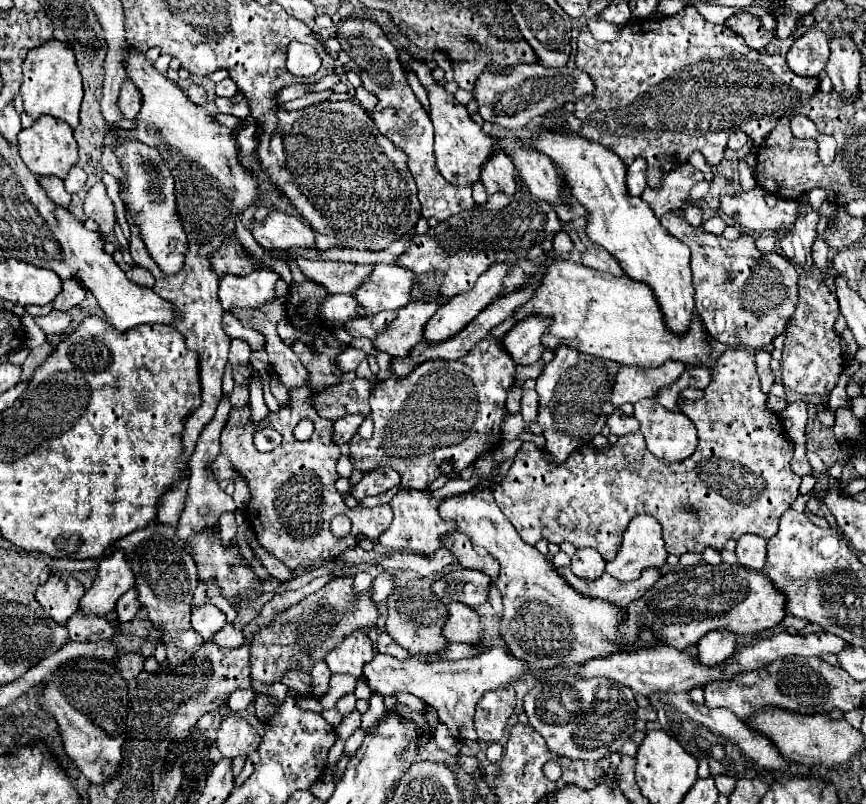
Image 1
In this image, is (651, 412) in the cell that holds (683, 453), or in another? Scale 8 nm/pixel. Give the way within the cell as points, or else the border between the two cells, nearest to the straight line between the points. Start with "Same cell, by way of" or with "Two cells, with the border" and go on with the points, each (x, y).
Same cell, by way of (677, 425)

